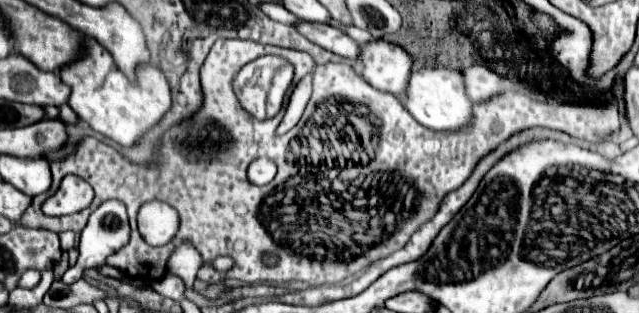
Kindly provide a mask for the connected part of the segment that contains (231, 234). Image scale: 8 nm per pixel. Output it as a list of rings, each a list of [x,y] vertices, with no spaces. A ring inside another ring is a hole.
[[[243,39],[215,41],[205,59],[205,67],[201,69],[201,85],[205,95],[203,107],[165,135],[159,147],[161,163],[157,167],[133,165],[113,147],[87,137],[65,161],[51,163],[53,185],[47,193],[33,197],[21,223],[37,229],[51,229],[55,233],[81,231],[89,213],[105,199],[121,199],[127,205],[131,219],[131,241],[107,259],[109,265],[167,265],[173,249],[183,239],[189,239],[205,261],[197,273],[197,279],[205,283],[237,279],[243,283],[299,281],[309,287],[335,285],[405,247],[411,235],[435,215],[443,197],[449,191],[459,189],[477,163],[515,133],[547,127],[599,145],[607,135],[621,129],[621,117],[613,101],[607,101],[605,107],[573,103],[545,105],[529,101],[529,97],[521,93],[507,91],[473,107],[473,127],[457,133],[437,133],[419,125],[395,95],[373,89],[349,65],[317,65],[309,53]],[[269,53],[291,61],[294,78],[281,111],[271,119],[258,121],[242,108],[231,85],[243,65]],[[309,73],[313,75],[313,95],[301,121],[285,135],[277,135],[276,129],[293,88]],[[325,101],[347,101],[353,107],[367,107],[377,119],[377,125],[369,131],[369,139],[365,141],[365,135],[357,135],[349,117],[341,121],[343,115],[339,115],[339,119],[327,121],[331,115],[325,115]],[[257,157],[269,157],[277,165],[275,179],[263,187],[247,181],[247,167]],[[69,173],[85,179],[95,189],[91,207],[63,217],[45,215],[41,203],[59,189],[59,177]],[[311,187],[321,195],[327,193],[327,221],[315,221],[303,209],[303,197],[307,197],[305,193],[309,193]],[[155,199],[171,205],[179,213],[177,235],[161,247],[151,247],[141,235],[135,235],[135,215],[139,207]],[[267,253],[275,255],[275,265],[263,261],[263,255]],[[215,255],[231,255],[235,267],[225,275],[215,275],[209,267],[209,261]]]

